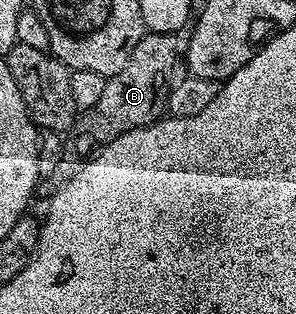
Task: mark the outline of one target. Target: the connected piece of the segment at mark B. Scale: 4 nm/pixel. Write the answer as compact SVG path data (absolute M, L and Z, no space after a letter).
M147 31L146 35L140 38L124 70L120 70L115 76L106 77L104 91L96 101L96 106L81 113L68 129L64 140L66 156L89 157L102 145L111 144L116 138L120 138L120 134L128 134L128 130L143 128L163 119L172 81L175 79L174 63L177 60L179 63L180 60L180 44L174 40L177 39L169 32Z

